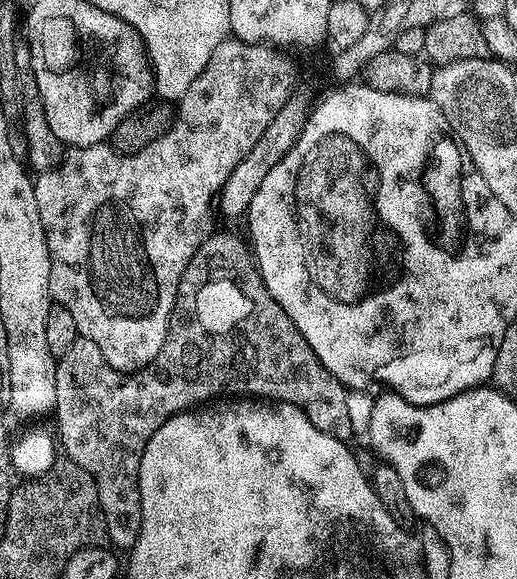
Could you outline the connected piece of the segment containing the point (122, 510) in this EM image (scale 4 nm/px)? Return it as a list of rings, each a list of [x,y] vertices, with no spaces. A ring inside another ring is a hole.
[[[210,234],[207,236],[202,242],[202,246],[198,246],[194,258],[190,258],[176,291],[176,301],[168,319],[166,342],[162,342],[162,350],[158,350],[156,357],[145,368],[130,373],[116,371],[102,358],[102,350],[98,350],[98,346],[94,346],[94,342],[90,342],[90,338],[82,335],[77,336],[74,346],[70,346],[70,350],[66,350],[66,354],[62,354],[56,361],[56,411],[54,419],[56,419],[56,428],[60,431],[58,444],[67,459],[72,460],[78,466],[82,466],[82,470],[86,470],[86,474],[90,474],[90,478],[94,478],[96,489],[100,495],[100,509],[104,511],[104,521],[117,550],[131,550],[136,545],[136,539],[140,533],[140,527],[142,526],[140,463],[142,462],[142,454],[150,442],[150,438],[146,438],[148,430],[140,430],[136,426],[118,426],[118,416],[160,416],[160,420],[156,420],[156,422],[162,422],[162,416],[169,420],[182,412],[195,409],[205,402],[215,401],[217,398],[231,396],[236,398],[263,398],[282,404],[296,404],[303,408],[306,418],[310,418],[310,422],[314,422],[314,426],[318,426],[318,430],[322,430],[322,434],[330,434],[334,438],[345,442],[351,441],[350,438],[353,439],[354,436],[350,426],[350,417],[346,410],[346,398],[349,389],[345,388],[341,380],[334,378],[334,374],[330,374],[330,370],[326,370],[326,366],[322,366],[318,354],[314,354],[314,350],[310,350],[310,342],[306,342],[306,338],[302,338],[298,326],[294,326],[294,322],[290,322],[286,310],[282,310],[282,306],[278,306],[278,302],[274,302],[274,298],[268,293],[266,286],[262,282],[260,270],[257,268],[256,261],[245,241],[243,239],[240,241],[236,236],[216,235]]]

